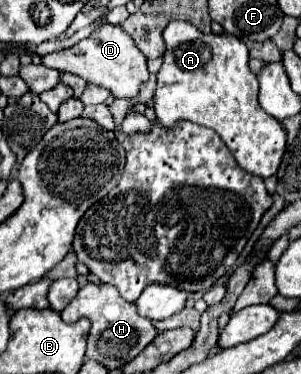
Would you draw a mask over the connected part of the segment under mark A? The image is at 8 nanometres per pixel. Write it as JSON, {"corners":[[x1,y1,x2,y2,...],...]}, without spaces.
{"corners":[[171,21,165,29,165,43,165,61,157,73,157,91,153,97,157,123,165,129,173,129,177,121,191,121,195,125,209,127,225,141,243,171,263,179,273,177,285,153,285,129,275,117,269,117,269,113,265,113,265,109,261,109,257,101,259,83,255,73,251,73,247,67,249,53,245,43,227,33,203,35,187,21]]}

